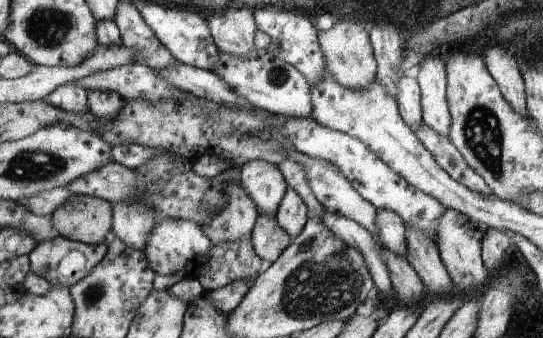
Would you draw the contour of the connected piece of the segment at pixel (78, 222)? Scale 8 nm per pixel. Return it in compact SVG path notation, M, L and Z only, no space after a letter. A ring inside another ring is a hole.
M83 196L85 208L77 211L71 201L61 204L51 215L52 225L58 234L79 240L88 244L98 244L105 241L107 233L113 231L114 208L110 201L95 196Z

